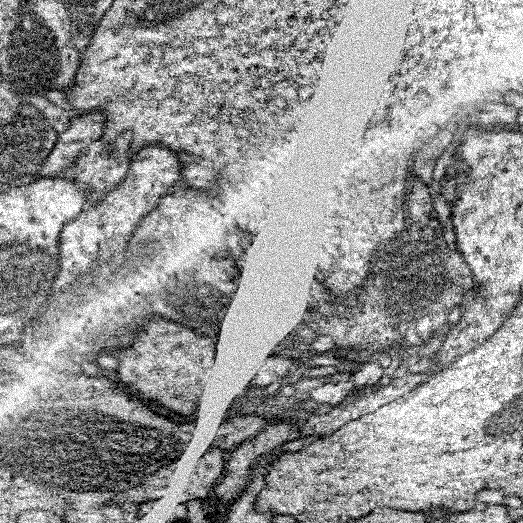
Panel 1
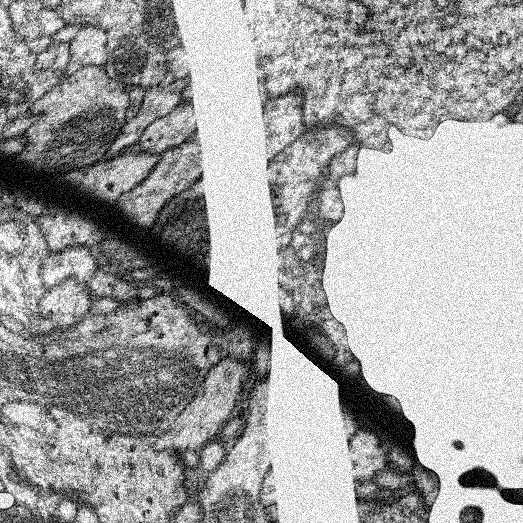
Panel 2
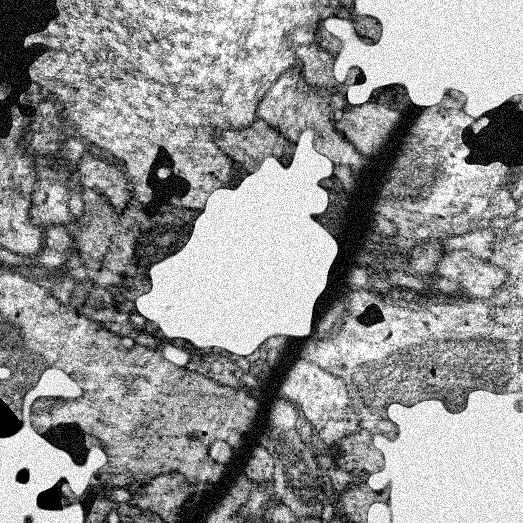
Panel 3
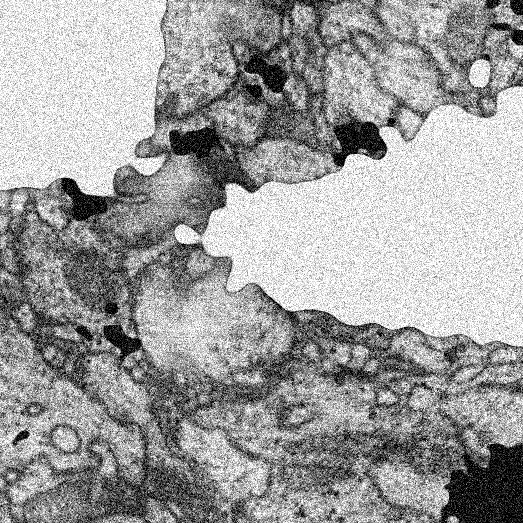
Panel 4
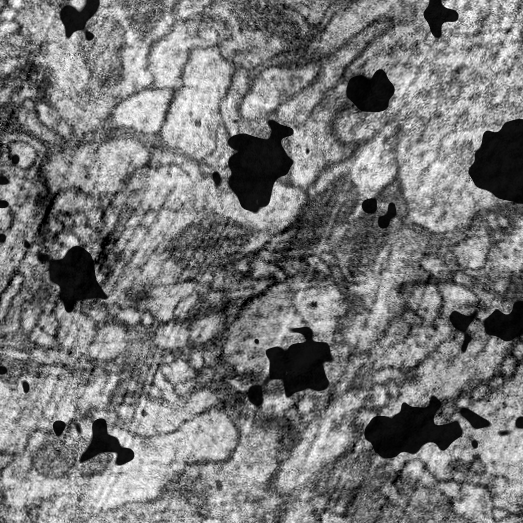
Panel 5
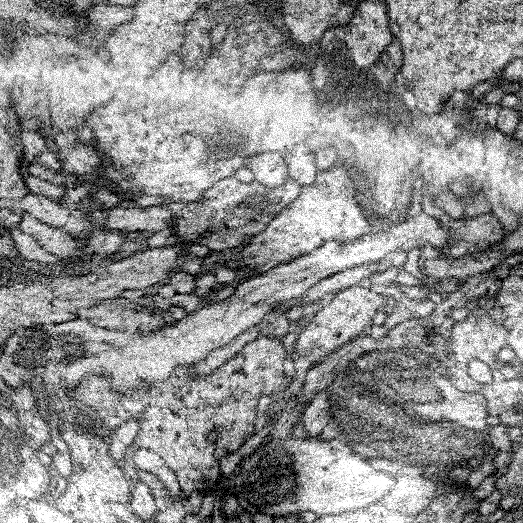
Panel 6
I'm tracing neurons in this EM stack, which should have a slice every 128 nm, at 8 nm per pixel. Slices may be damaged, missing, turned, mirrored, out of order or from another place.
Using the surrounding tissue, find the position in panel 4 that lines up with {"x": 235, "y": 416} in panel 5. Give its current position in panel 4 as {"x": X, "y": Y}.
{"x": 264, "y": 398}

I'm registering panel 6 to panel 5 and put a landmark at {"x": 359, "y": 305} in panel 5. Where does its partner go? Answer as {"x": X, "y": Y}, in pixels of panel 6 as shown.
{"x": 358, "y": 222}

